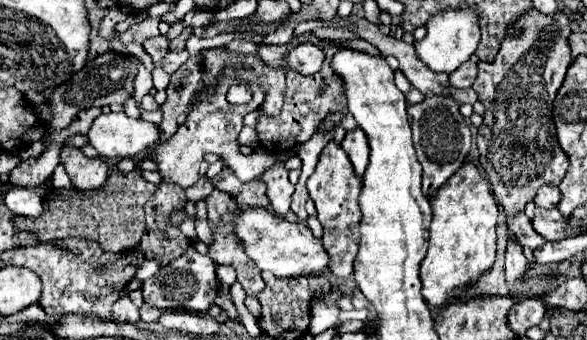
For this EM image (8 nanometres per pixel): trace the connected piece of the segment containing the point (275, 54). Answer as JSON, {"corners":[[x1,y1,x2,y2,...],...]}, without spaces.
{"corners":[[294,38,294,40,290,40,288,44,282,44,282,46,260,46,260,48,258,48,258,54,262,56,264,62,268,62,268,64,272,64,272,66,278,66,280,60,282,60,282,54,290,52,296,44,298,44,298,42,296,42,296,38]]}

